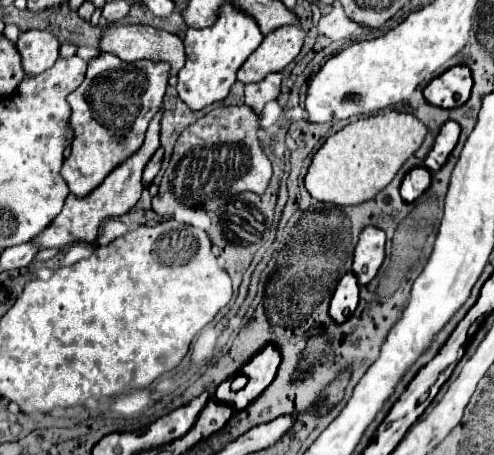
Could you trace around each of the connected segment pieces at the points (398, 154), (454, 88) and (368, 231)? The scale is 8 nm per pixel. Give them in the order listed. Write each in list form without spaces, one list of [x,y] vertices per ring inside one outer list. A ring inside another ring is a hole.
[[[385,111],[351,121],[327,137],[327,141],[319,147],[311,159],[303,185],[313,199],[325,203],[359,205],[369,201],[391,183],[401,165],[421,147],[425,133],[425,125],[411,113]]]
[[[455,65],[447,69],[443,75],[433,79],[423,95],[431,105],[437,107],[461,107],[471,93],[471,71],[465,65]]]
[[[365,227],[359,235],[353,257],[353,273],[359,285],[367,285],[385,259],[385,233],[377,227]]]

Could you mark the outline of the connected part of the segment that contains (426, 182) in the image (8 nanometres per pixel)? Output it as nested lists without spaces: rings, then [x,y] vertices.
[[[413,167],[403,183],[401,183],[401,197],[405,203],[413,203],[423,195],[423,191],[431,185],[431,173],[427,167]]]

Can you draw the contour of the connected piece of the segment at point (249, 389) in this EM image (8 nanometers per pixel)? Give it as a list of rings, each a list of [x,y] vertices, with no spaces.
[[[267,343],[241,367],[241,373],[249,377],[249,383],[241,391],[231,391],[233,377],[229,377],[217,387],[215,397],[221,403],[229,403],[229,405],[233,405],[233,409],[241,411],[253,399],[257,399],[257,395],[261,395],[261,391],[265,391],[265,387],[269,387],[269,383],[275,379],[279,365],[281,365],[279,347],[275,343]]]

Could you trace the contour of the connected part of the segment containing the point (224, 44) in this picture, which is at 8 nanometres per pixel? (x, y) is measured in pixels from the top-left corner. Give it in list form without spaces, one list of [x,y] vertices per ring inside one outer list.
[[[225,3],[225,7],[221,9],[221,15],[215,25],[205,29],[187,29],[187,37],[183,41],[187,61],[177,75],[177,93],[181,101],[191,111],[201,111],[207,105],[223,101],[229,95],[231,85],[235,83],[237,69],[261,45],[261,41],[263,35],[257,29],[257,23],[229,3]]]

